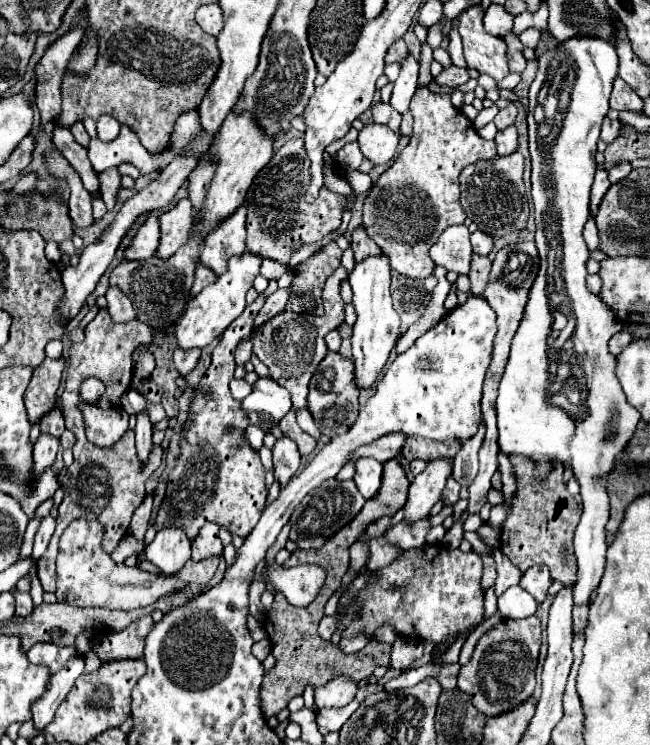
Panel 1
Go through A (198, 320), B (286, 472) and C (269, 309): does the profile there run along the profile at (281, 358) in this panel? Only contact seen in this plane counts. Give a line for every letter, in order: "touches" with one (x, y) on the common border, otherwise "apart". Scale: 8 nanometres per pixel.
A: apart
B: touches (296, 444)
C: touches (270, 318)

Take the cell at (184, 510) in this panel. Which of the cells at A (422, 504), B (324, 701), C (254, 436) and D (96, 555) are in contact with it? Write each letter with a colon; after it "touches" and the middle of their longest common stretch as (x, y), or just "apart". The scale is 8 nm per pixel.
A: apart
B: apart
C: touches (247, 440)
D: apart

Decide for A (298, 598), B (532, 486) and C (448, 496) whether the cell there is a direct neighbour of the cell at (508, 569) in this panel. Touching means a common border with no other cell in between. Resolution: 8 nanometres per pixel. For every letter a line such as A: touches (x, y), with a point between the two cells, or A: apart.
A: apart
B: touches (510, 560)
C: apart

